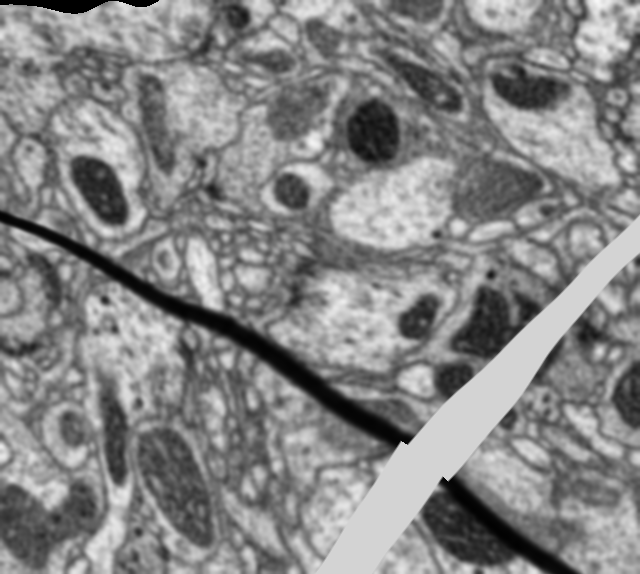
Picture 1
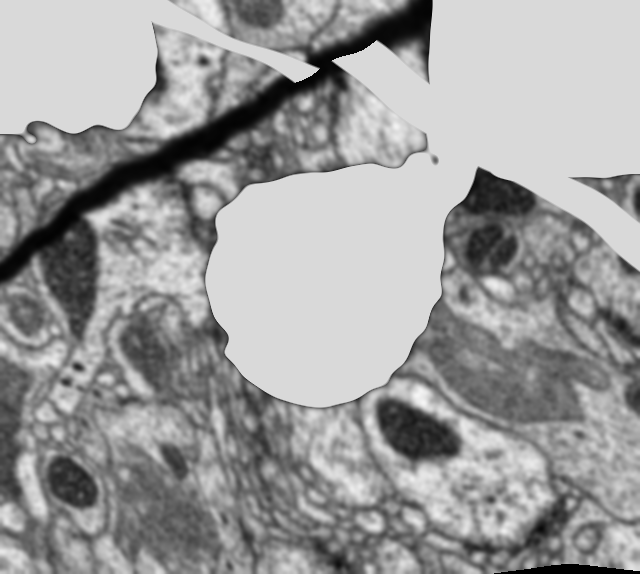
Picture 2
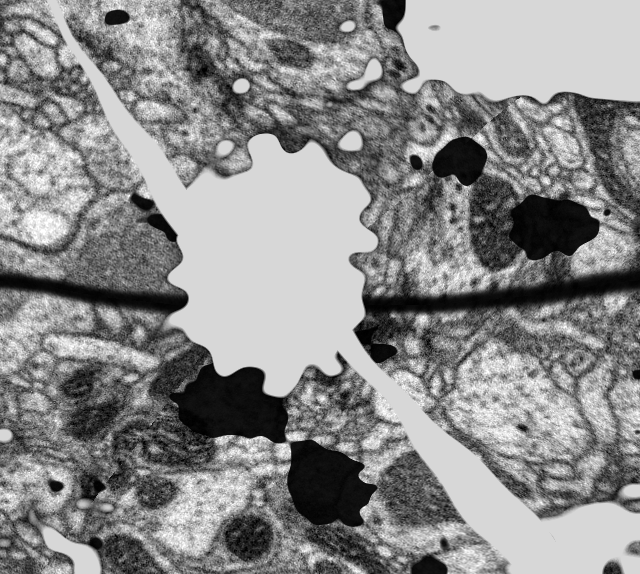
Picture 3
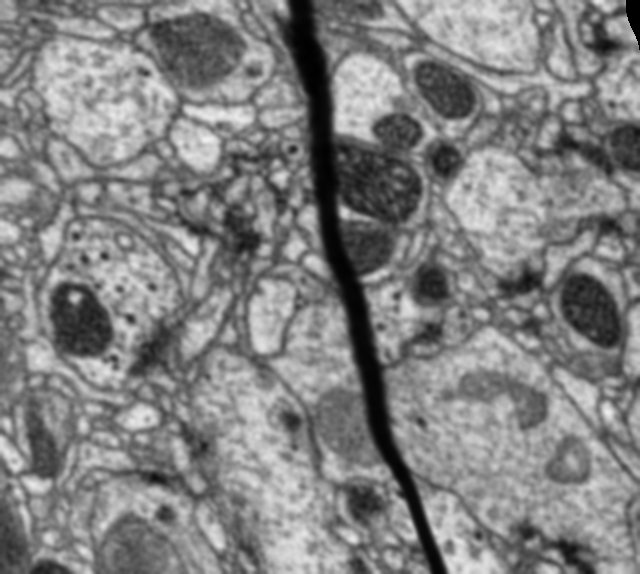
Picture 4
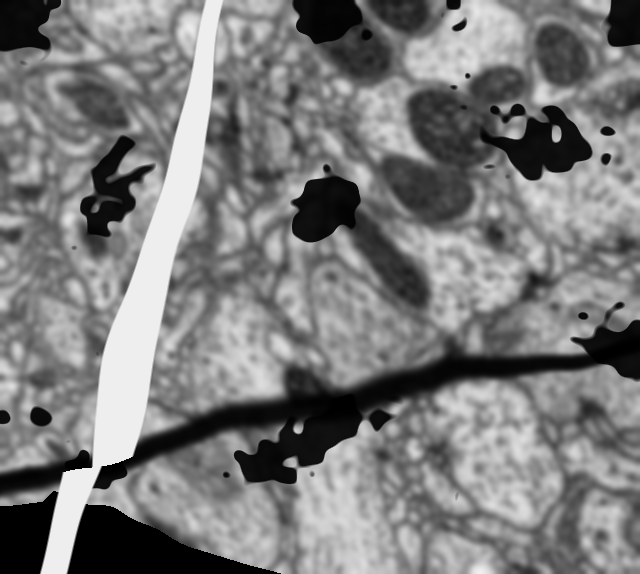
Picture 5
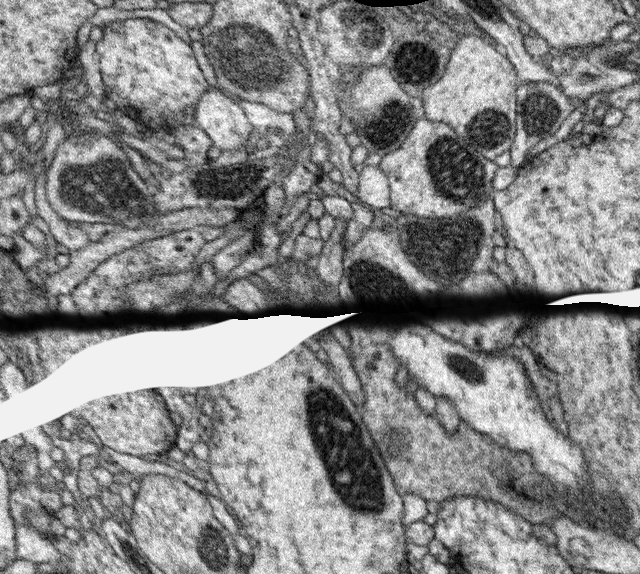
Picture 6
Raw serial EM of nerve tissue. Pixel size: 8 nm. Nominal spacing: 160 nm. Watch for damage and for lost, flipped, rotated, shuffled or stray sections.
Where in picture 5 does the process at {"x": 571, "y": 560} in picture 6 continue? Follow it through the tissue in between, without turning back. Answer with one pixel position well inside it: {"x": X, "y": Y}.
{"x": 603, "y": 465}

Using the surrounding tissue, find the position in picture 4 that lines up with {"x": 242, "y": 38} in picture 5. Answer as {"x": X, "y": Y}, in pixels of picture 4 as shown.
{"x": 215, "y": 116}

